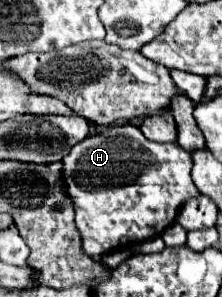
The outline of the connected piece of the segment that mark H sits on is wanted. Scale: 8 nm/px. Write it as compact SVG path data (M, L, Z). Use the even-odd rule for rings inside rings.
M132 124L110 126L78 142L62 160L62 182L66 184L66 196L70 196L74 204L76 228L82 236L82 250L88 252L88 256L102 256L116 248L132 246L160 236L170 224L174 224L182 204L200 194L190 178L190 170L192 156L188 152L182 152L182 146L178 142L150 142L140 132L140 128Z

